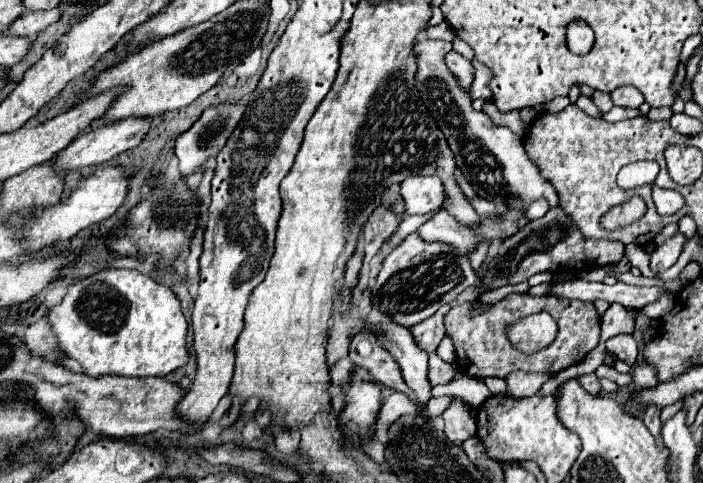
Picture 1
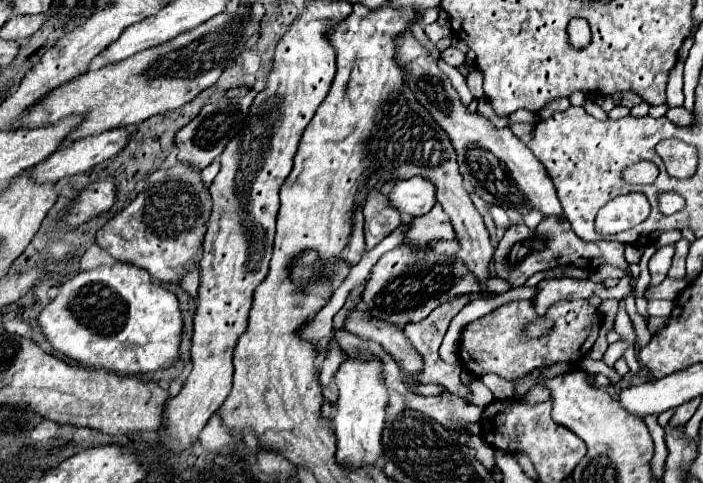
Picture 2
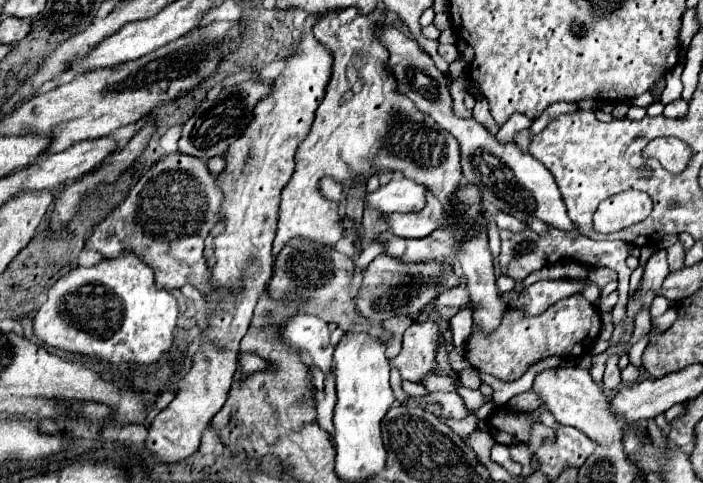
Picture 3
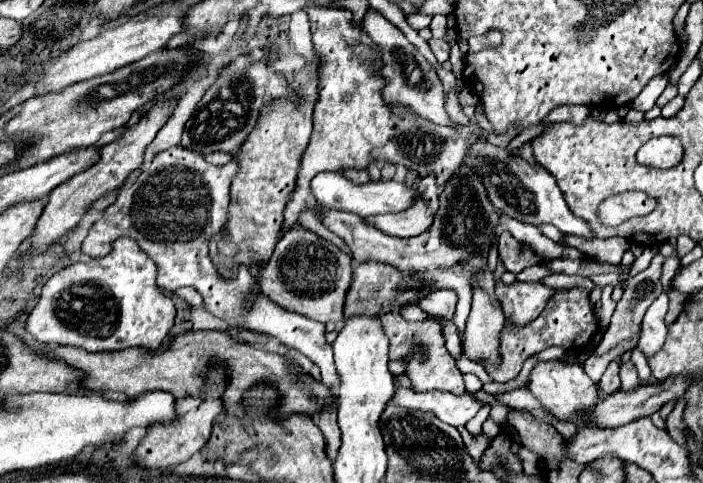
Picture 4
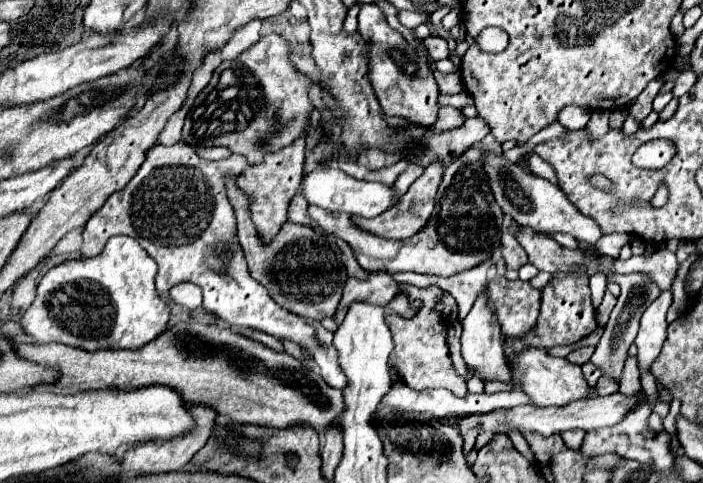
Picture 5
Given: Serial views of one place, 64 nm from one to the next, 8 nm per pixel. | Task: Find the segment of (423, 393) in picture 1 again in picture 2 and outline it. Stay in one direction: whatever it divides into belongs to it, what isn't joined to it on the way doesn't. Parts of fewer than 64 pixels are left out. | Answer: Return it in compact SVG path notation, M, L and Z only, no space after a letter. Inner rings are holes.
M354 310L346 318L346 330L352 334L378 342L402 368L408 376L408 384L418 386L418 374L422 372L422 356L404 336L404 330L396 324L384 322L380 318L372 318L368 312Z

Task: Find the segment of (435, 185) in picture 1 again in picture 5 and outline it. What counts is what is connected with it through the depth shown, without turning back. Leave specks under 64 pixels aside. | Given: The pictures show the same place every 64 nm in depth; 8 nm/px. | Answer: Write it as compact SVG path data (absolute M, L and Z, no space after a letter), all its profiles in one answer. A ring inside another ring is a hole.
M324 166L324 168L318 168L316 172L304 176L300 192L310 204L316 204L320 208L334 210L334 212L364 216L364 218L372 218L380 212L386 212L388 208L392 208L398 202L392 186L386 186L386 184L380 184L380 182L354 180L348 174L344 174L342 170L338 170L336 166Z

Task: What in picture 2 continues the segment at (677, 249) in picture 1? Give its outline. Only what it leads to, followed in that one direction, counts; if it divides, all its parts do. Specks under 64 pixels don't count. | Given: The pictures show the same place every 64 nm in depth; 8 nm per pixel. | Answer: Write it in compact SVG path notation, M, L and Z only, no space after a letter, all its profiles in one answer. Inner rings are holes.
M674 244L664 246L664 248L658 248L658 250L654 252L654 256L652 256L650 262L648 262L648 270L650 270L650 276L652 276L650 286L656 286L656 284L660 284L660 280L666 278L668 268L670 268L670 264L672 264L674 252L676 252L676 246L674 246Z

